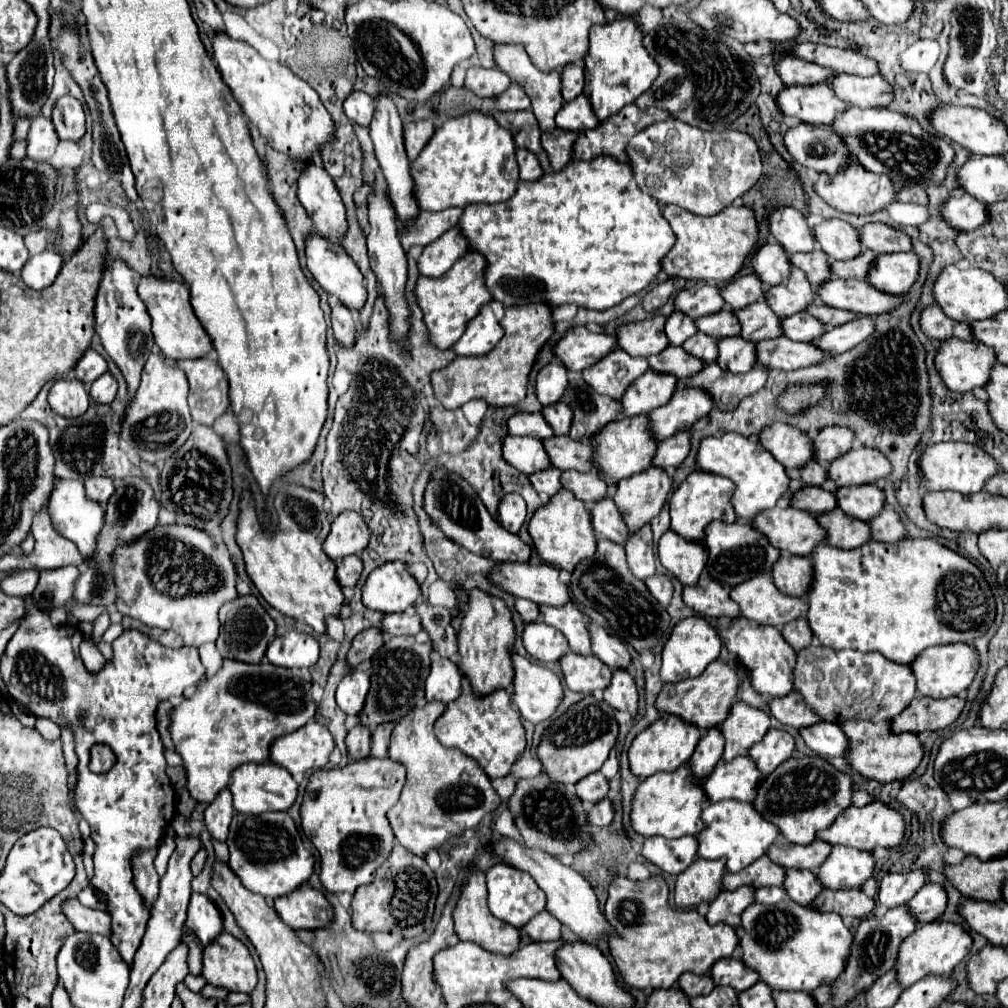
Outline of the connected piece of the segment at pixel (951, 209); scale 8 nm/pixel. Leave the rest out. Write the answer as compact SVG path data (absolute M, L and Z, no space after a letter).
M961 194L949 198L941 206L941 216L945 218L945 222L949 222L949 226L955 226L955 230L975 230L987 220L987 210L973 196Z

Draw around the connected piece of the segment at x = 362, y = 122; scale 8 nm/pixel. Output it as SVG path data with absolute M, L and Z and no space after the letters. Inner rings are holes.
M353 90L343 102L343 110L351 122L359 126L369 126L373 112L375 112L375 100L365 92Z

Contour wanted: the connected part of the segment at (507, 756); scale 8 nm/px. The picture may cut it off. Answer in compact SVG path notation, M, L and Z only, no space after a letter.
M463 678L461 696L449 702L445 712L437 718L435 736L443 746L455 746L475 758L491 780L507 776L517 756L525 750L525 728L519 720L519 712L511 704L511 696L505 690L495 690L489 696L473 698L467 678Z

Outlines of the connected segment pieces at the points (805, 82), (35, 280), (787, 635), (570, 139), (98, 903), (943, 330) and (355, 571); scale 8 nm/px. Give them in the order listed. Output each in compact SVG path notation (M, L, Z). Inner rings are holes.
M789 56L781 58L775 64L775 70L785 86L797 86L797 84L799 86L813 86L813 84L827 82L833 76L831 70L827 70L823 66L813 66L805 60L789 58Z
M45 250L41 254L31 256L25 262L25 266L21 270L21 280L31 290L43 290L57 278L61 264L63 264L63 260L57 252Z
M797 618L797 620L789 622L789 624L785 624L781 634L783 634L785 642L787 642L795 652L801 650L801 648L805 648L805 646L809 646L809 642L811 642L811 638L813 638L813 632L809 630L809 624L805 622L805 618Z
M561 128L541 134L541 146L549 156L553 170L561 170L571 162L571 150L573 150L575 138L577 138L577 132L567 132Z
M87 886L87 890L83 890L81 894L79 894L79 900L85 904L85 906L89 906L89 908L99 908L99 910L105 910L105 896L99 892L99 890L95 890L95 888L91 888L91 886Z
M935 304L923 308L921 318L919 318L919 324L921 324L923 334L929 336L929 338L937 338L937 340L947 340L947 338L951 338L951 336L963 338L963 340L971 338L971 328L969 328L969 324L951 320L951 318L945 316L943 310L939 310L939 306L935 306Z
M345 556L339 564L337 564L337 582L343 586L343 588L355 588L359 576L361 576L361 570L363 570L363 562L359 556Z

